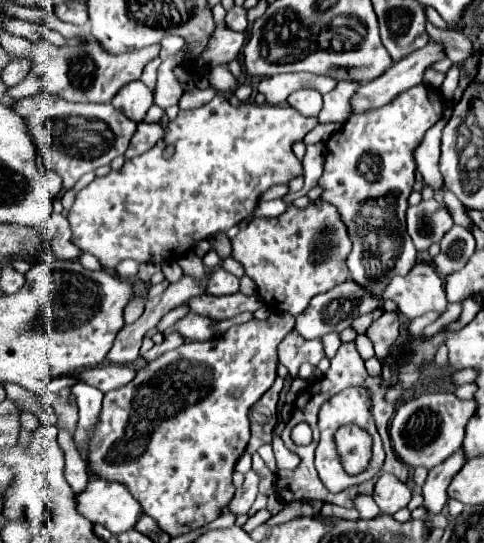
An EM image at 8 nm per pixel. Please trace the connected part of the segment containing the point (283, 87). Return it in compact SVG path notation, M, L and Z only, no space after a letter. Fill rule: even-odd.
M308 72L278 74L272 78L260 80L258 92L262 92L266 96L268 104L282 104L298 88L314 88L320 94L328 94L330 90L334 90L336 84L338 84L338 80L334 80L334 78L316 76L316 74L308 74ZM262 86L266 86L266 88L262 88Z

